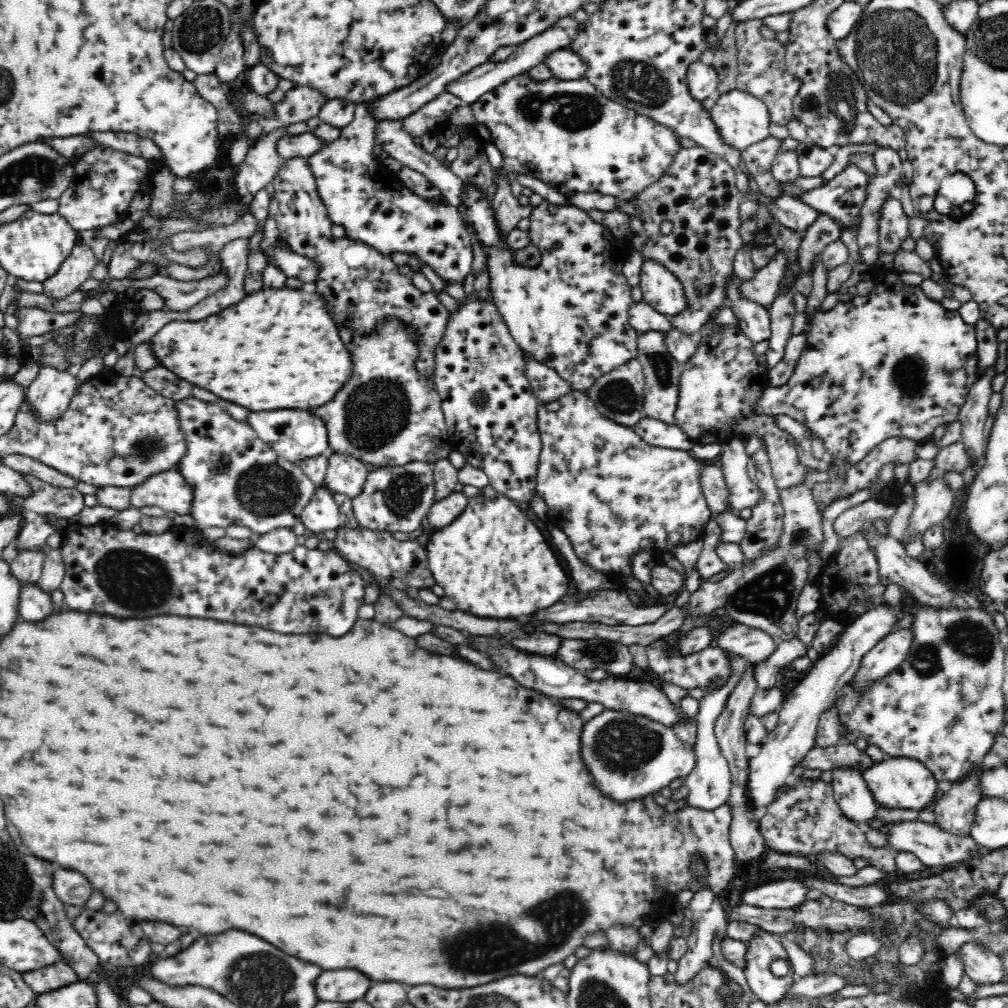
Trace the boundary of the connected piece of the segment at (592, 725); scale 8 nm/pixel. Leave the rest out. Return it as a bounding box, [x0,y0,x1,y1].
[582,710,696,802]

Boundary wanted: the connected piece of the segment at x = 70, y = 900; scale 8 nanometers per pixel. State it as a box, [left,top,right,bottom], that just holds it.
[52,864,94,906]

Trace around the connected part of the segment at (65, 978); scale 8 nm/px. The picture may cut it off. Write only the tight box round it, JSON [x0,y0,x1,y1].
[22,962,78,996]

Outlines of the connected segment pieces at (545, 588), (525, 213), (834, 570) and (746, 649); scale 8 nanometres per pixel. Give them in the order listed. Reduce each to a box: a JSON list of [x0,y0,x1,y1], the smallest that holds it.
[[427,486,570,618],[491,173,535,238],[811,533,887,627],[716,623,777,663]]

